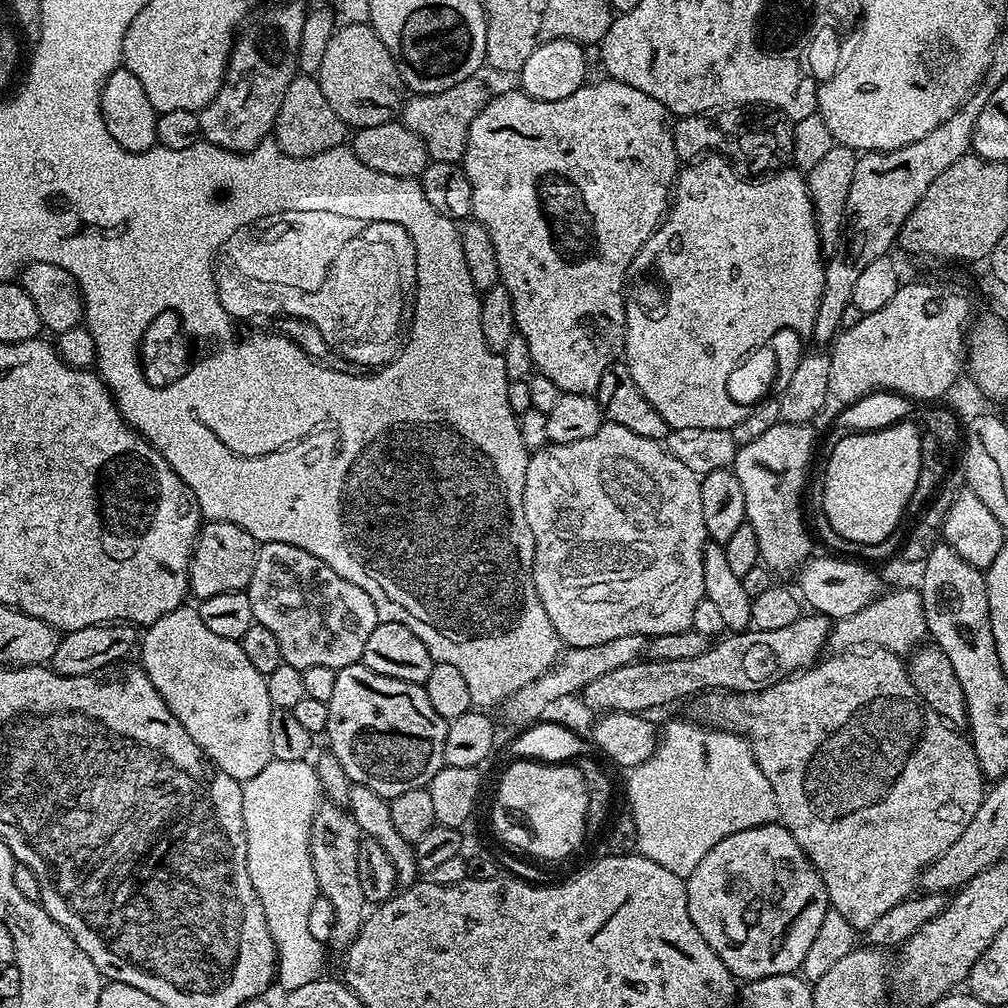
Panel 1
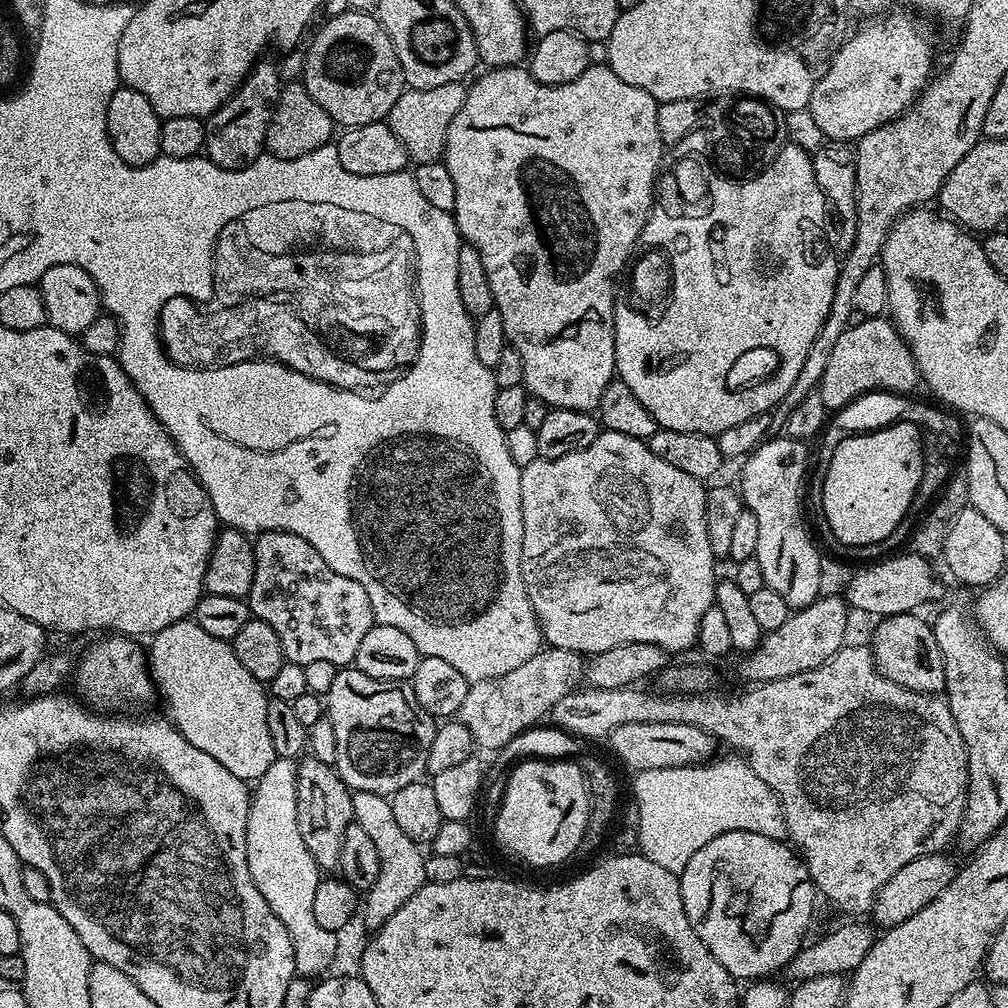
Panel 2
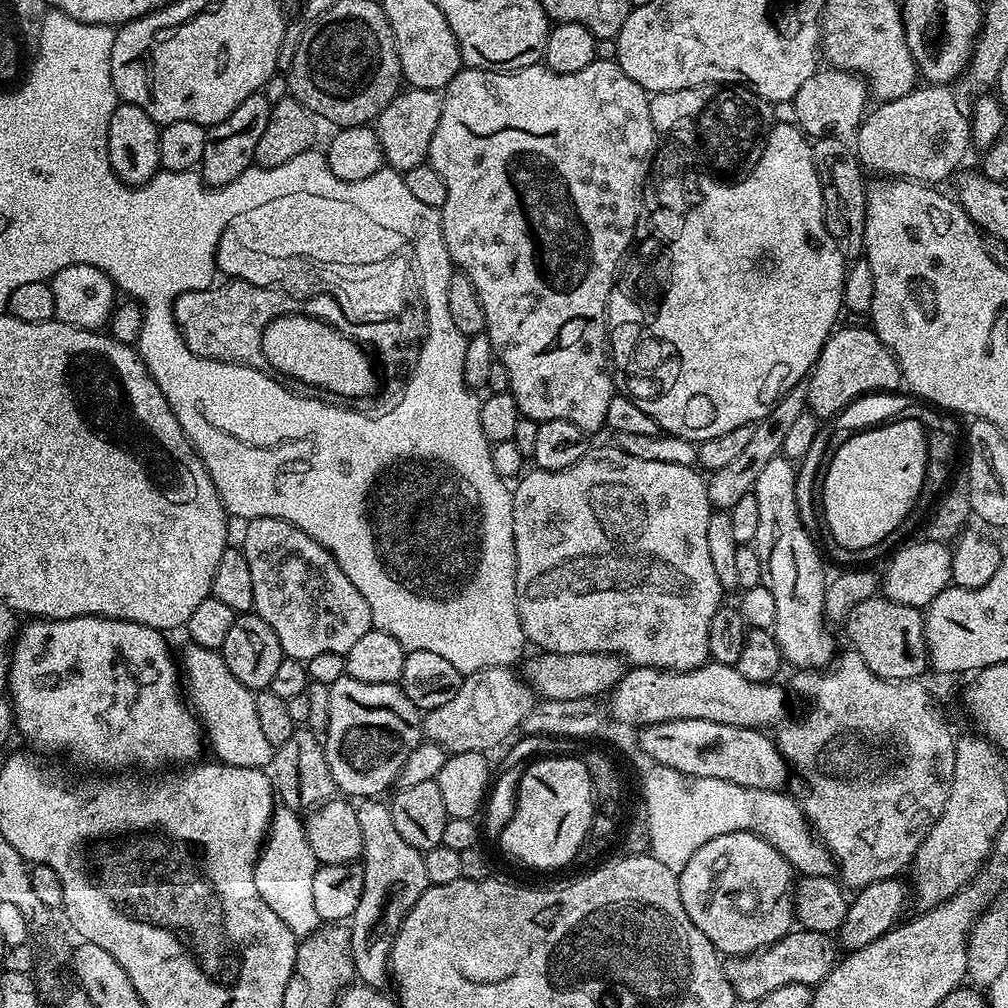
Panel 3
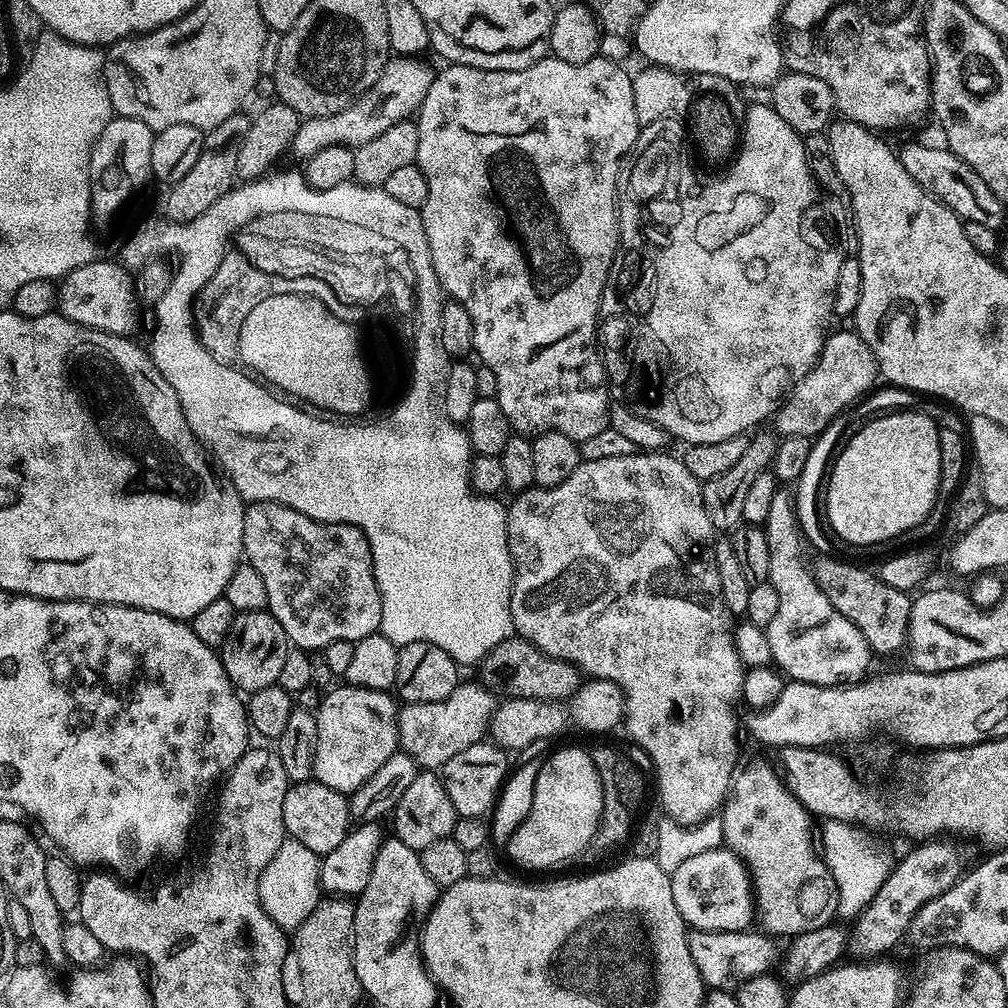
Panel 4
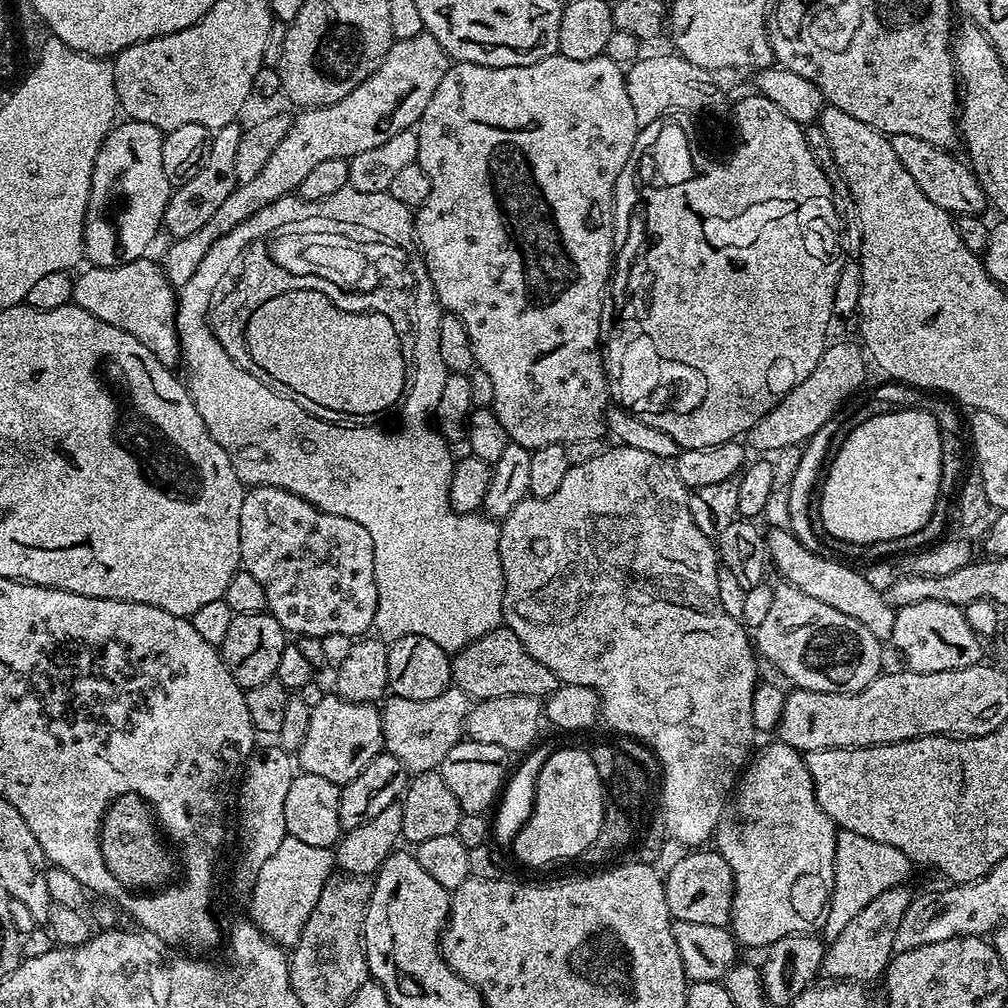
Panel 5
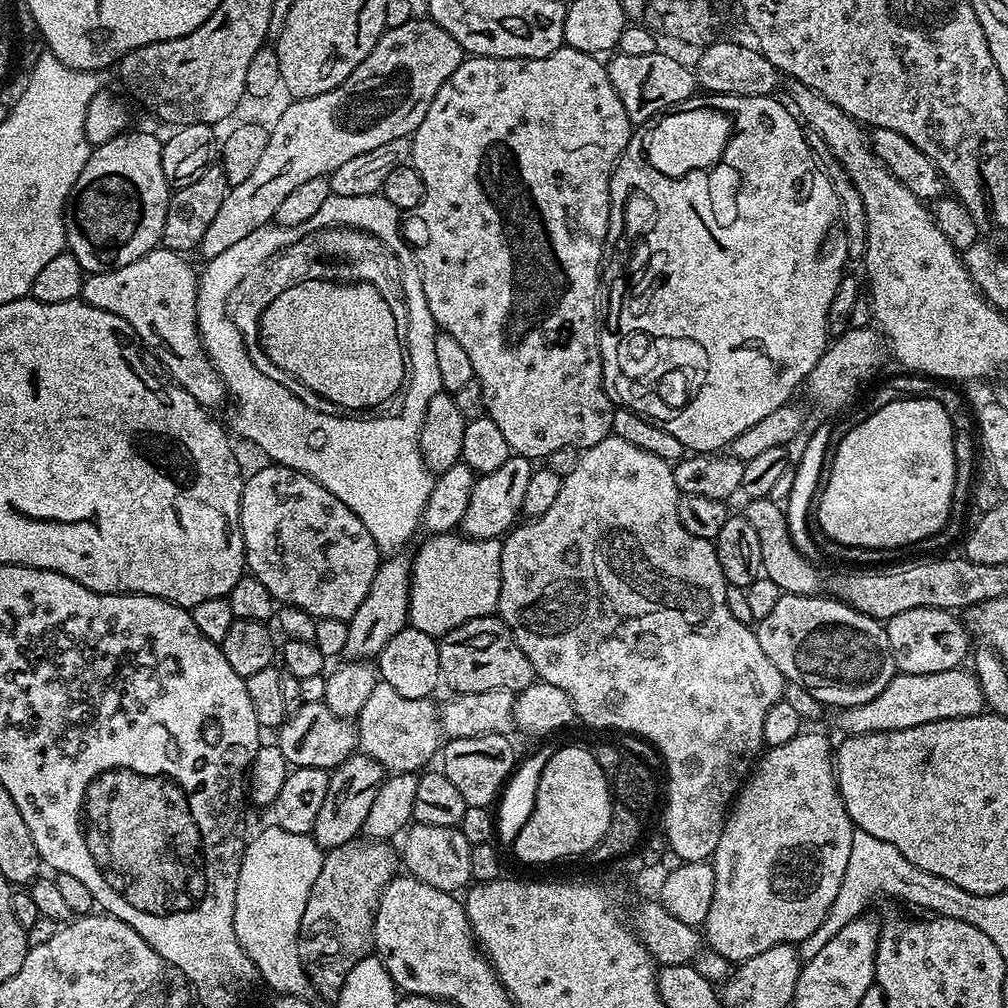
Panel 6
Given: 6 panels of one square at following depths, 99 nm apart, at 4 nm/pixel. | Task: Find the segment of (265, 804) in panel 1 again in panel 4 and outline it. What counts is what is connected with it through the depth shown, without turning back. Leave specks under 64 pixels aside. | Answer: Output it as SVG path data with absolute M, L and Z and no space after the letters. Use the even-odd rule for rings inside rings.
M286 838L282 842L278 854L274 854L274 858L270 858L266 870L260 872L260 905L266 910L266 914L270 914L270 918L278 927L285 930L294 930L302 922L306 922L306 918L310 918L310 914L320 903L322 899L320 861L321 857L317 856L315 852L306 850L306 846L302 846L302 842Z

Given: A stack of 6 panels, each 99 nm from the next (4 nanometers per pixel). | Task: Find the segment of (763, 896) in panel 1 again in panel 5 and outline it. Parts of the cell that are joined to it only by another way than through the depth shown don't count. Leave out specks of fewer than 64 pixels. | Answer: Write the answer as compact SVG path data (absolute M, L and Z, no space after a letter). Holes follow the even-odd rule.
M692 850L663 877L664 893L673 921L702 922L702 926L725 926L732 918L732 871L715 850Z

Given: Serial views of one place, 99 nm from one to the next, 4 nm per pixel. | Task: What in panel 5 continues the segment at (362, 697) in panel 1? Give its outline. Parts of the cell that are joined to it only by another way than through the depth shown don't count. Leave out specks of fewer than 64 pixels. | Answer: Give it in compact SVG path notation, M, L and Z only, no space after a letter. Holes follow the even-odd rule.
M325 694L322 702L318 702L318 706L312 708L310 727L306 730L306 738L298 753L298 764L305 772L330 778L330 782L343 786L349 784L354 778L358 778L358 774L362 774L362 770L370 766L370 762L382 751L383 743L380 708L375 703L355 704L335 694Z

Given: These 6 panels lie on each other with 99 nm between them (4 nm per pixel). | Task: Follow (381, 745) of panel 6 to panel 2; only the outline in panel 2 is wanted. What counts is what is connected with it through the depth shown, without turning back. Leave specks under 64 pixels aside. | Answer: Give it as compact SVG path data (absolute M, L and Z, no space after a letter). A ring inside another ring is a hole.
M551 646L541 647L539 652L530 658L518 670L510 670L510 674L502 674L498 678L477 680L466 694L466 702L462 702L458 713L459 723L470 730L482 749L499 750L520 732L539 725L540 720L549 715L555 704L562 702L566 694L570 694L581 683L584 677L586 660L574 650L562 650Z

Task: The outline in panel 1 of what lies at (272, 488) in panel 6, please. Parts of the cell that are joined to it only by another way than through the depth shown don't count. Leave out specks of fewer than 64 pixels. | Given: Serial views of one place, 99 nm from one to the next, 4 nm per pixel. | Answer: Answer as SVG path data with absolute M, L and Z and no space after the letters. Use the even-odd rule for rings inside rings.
M264 542L257 547L254 574L246 591L250 610L254 610L255 623L266 626L277 638L283 663L301 670L310 666L330 666L339 670L361 663L366 638L374 634L376 625L380 623L378 610L374 610L374 602L370 602L370 594L366 594L366 590L354 586L354 582L346 582L342 574L334 574L322 558L314 558L314 554L286 542Z

